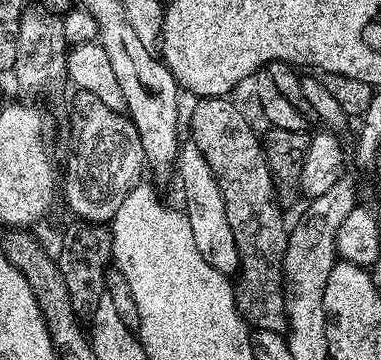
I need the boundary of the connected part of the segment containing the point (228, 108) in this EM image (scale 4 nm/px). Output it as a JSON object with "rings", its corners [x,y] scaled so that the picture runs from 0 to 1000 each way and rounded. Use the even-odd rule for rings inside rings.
{"rings":[[[606,269],[530,272],[504,306],[504,331],[491,331],[488,350],[504,358],[499,392],[541,433],[541,456],[583,522],[583,556],[593,567],[593,611],[604,611],[604,644],[614,644],[614,678],[630,714],[630,747],[614,772],[619,808],[619,864],[638,878],[654,908],[677,917],[756,914],[751,844],[745,842],[745,714],[756,678],[759,619],[745,619],[735,597],[738,564],[719,547],[714,481],[703,464],[703,433],[693,422],[685,375],[661,364],[651,328],[609,286]]]}

